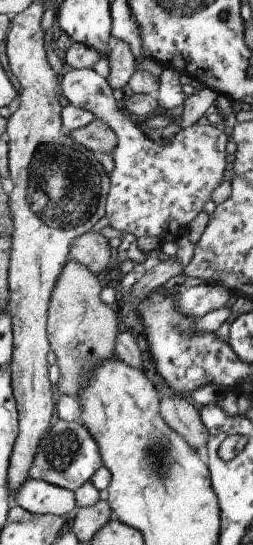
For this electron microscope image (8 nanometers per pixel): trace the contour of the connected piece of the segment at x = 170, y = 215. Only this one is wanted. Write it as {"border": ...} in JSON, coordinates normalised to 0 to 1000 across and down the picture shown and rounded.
{"border":[[[261,125],[237,147],[245,174],[269,182],[273,191],[356,204],[383,220],[407,220],[462,246],[466,264],[443,284],[455,303],[419,372],[419,398],[435,415],[494,429],[526,429],[538,437],[605,433],[625,435],[632,446],[696,442],[731,428],[747,407],[802,387],[802,378],[834,365],[834,354],[881,332],[881,314],[905,294],[889,279],[901,248],[846,228],[767,228],[711,239],[708,248],[684,251],[676,266],[648,268],[644,262],[613,262],[613,255],[581,253],[557,233],[510,220],[474,196],[470,171],[368,125]]]}

